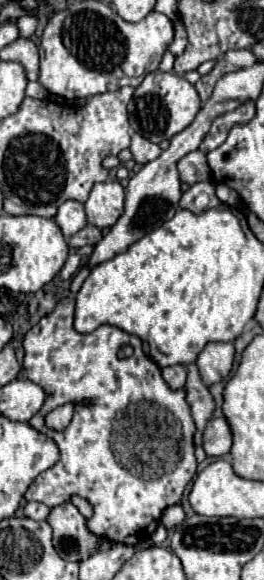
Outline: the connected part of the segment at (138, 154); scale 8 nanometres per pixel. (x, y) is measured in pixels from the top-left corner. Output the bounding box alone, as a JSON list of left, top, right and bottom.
[130,133,162,165]

